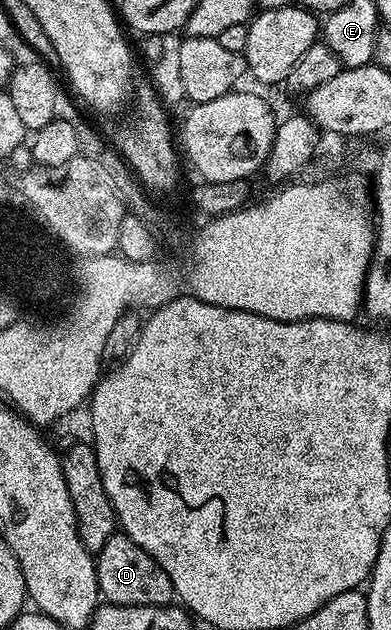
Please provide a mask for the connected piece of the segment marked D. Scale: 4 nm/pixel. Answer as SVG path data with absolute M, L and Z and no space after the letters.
M115 532L108 544L96 551L94 567L98 593L109 605L168 606L175 601L174 585L168 572L164 572L164 568L160 568L160 564L156 564L156 560L152 560L152 556L148 556L148 552L144 552L144 548L137 546L126 534Z

